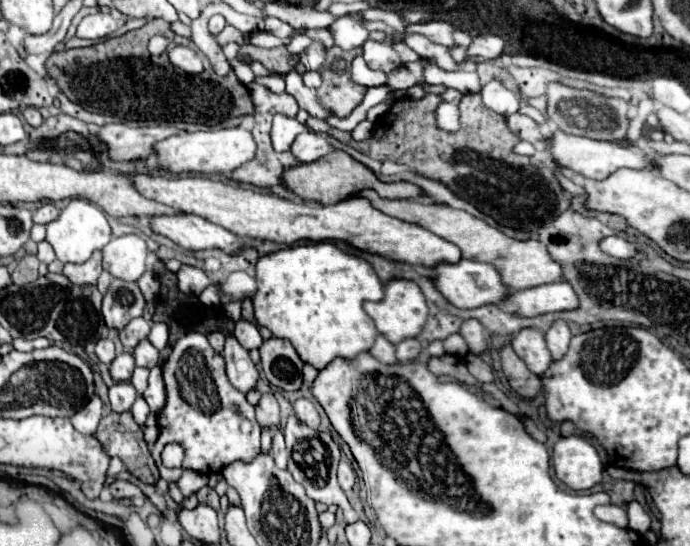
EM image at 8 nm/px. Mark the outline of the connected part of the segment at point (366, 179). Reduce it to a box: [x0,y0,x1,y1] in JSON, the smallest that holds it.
[281,151,421,205]

